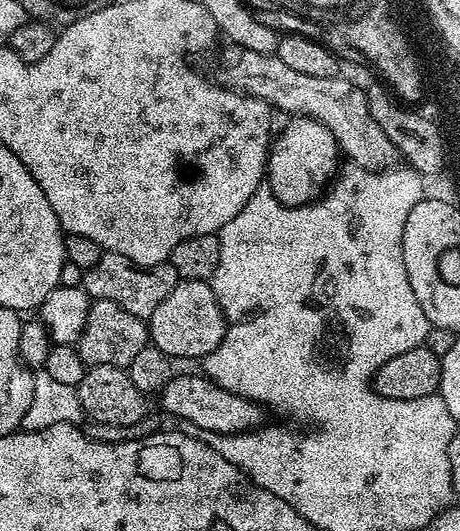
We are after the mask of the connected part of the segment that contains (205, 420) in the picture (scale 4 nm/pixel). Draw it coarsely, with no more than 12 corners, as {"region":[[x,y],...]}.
{"region":[[205,374],[162,386],[168,414],[210,435],[263,426],[264,408]]}

